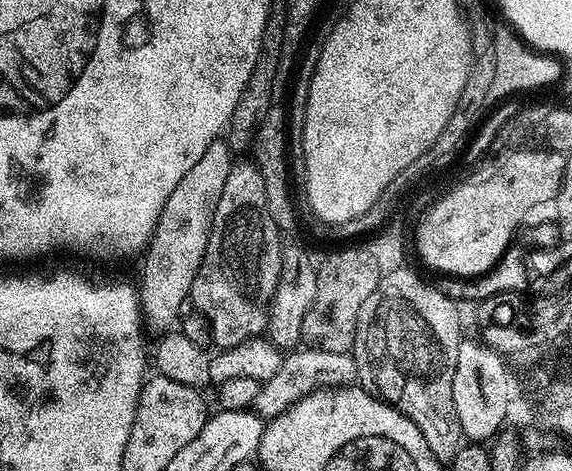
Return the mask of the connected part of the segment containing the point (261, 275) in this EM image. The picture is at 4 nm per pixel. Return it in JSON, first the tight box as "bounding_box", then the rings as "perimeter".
{"bounding_box":[192,163,283,349],"perimeter":[[[234,163],[227,174],[227,182],[223,185],[223,195],[219,198],[219,206],[215,206],[213,225],[209,231],[207,250],[203,254],[203,262],[195,274],[192,300],[196,311],[209,323],[209,334],[218,349],[239,346],[248,340],[255,340],[266,335],[269,327],[269,305],[281,277],[281,253],[283,251],[282,233],[275,226],[265,209],[265,191],[263,178],[256,163]]]}

